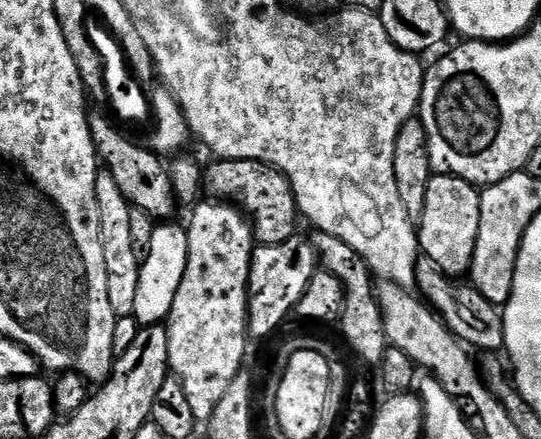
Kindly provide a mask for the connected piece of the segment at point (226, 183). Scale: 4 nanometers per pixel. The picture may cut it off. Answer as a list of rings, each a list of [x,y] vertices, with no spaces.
[[[219,159],[213,162],[217,163],[204,168],[204,194],[210,200],[224,201],[240,208],[251,220],[253,234],[260,246],[279,245],[298,234],[299,212],[295,193],[282,171],[254,159]]]

